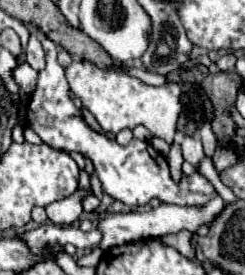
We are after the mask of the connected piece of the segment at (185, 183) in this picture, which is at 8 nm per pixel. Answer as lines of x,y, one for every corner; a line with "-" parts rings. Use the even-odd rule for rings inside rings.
40,33
40,43
46,53
46,69
38,73
38,85
36,91
30,97
28,103
28,125
42,137
44,143
48,143
54,149
62,151
78,151
92,159
96,175
102,183
104,193
108,193
112,199
118,199
130,207
146,205
150,199
160,199
162,203
176,203
176,205
204,205
216,195
216,189
212,183
202,177
200,173
184,175
176,181
170,171
164,171
158,165
158,153
152,149
150,143
132,139
130,145
122,147
116,141
110,141
102,133
96,133
90,129
82,117
82,113
76,109
74,101
70,99
70,85
64,77
64,69
58,65
56,55
58,47
56,43
50,43
46,35

